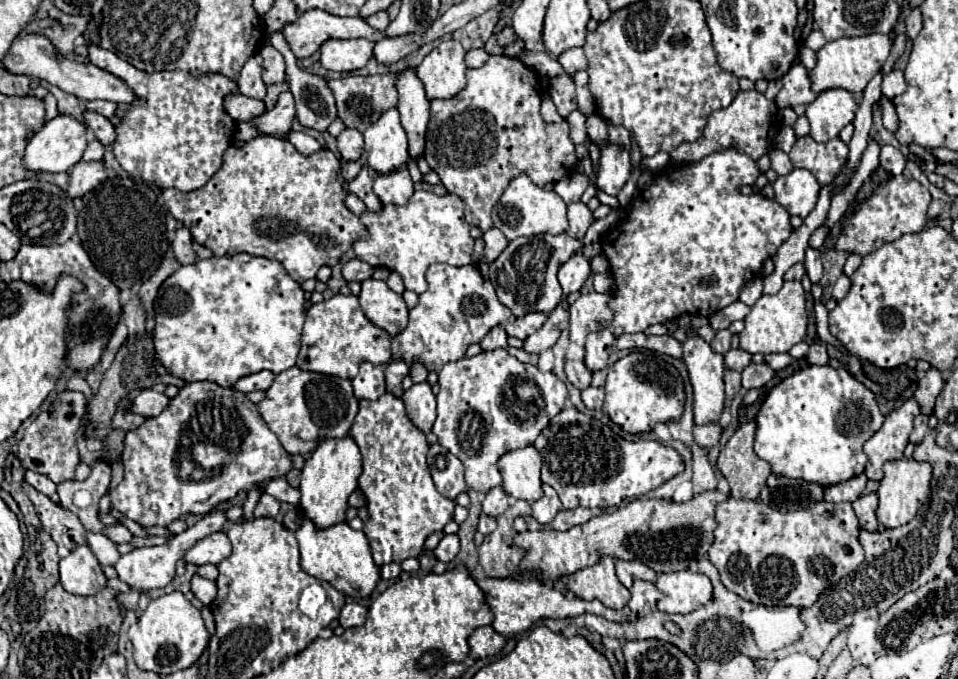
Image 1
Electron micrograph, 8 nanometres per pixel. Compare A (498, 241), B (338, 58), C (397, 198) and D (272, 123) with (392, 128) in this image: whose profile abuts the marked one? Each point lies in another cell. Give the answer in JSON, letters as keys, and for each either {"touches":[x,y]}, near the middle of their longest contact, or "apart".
{"A":"apart","B":"apart","C":{"touches":[391,171]},"D":"apart"}

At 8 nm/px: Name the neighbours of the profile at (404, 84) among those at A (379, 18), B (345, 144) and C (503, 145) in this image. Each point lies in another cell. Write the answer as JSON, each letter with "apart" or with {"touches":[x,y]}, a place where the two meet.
{"A":"apart","B":"apart","C":{"touches":[427,128]}}

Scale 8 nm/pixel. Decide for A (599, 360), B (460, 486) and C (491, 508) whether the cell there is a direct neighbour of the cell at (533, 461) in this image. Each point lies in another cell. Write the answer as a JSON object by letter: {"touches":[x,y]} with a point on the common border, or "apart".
{"A":"apart","B":"apart","C":{"touches":[506,493]}}

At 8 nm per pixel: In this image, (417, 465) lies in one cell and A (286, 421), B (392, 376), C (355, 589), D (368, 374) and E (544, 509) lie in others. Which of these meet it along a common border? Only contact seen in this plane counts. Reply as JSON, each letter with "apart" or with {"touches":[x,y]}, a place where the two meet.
{"A":{"touches":[354,418]},"B":{"touches":[393,394]},"C":{"touches":[370,548]},"D":{"touches":[372,399]},"E":"apart"}

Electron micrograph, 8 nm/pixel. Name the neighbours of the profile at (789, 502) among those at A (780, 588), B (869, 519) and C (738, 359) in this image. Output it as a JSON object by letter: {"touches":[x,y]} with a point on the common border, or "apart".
{"A":{"touches":[789,510]},"B":"apart","C":"apart"}

